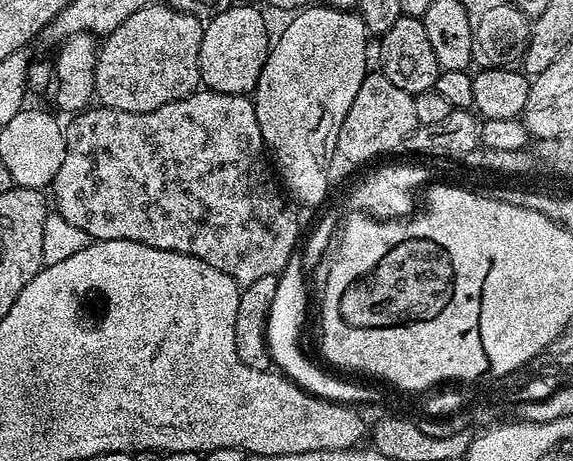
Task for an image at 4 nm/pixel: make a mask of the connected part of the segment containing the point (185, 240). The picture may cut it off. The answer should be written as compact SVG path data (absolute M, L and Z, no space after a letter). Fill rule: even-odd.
M198 89L185 99L168 103L159 109L151 109L147 113L127 113L119 109L93 105L74 114L70 118L73 120L65 127L63 165L59 165L59 173L53 178L51 184L51 199L55 204L56 214L71 221L71 225L75 225L75 229L83 229L83 233L87 233L90 240L93 241L126 239L155 249L194 255L196 259L202 259L207 265L227 273L242 288L251 285L251 281L259 281L259 277L277 275L287 265L288 259L298 250L299 240L302 238L301 223L297 220L296 213L293 212L294 204L283 194L282 188L267 162L267 148L261 136L259 121L253 105L254 100L249 95L228 95L218 91Z

